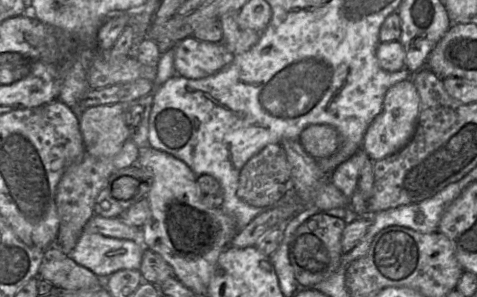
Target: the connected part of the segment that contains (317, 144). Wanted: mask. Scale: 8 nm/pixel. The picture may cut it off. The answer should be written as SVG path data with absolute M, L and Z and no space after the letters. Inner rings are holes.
M314 124L301 132L298 141L311 157L318 160L337 151L340 136L333 126Z

